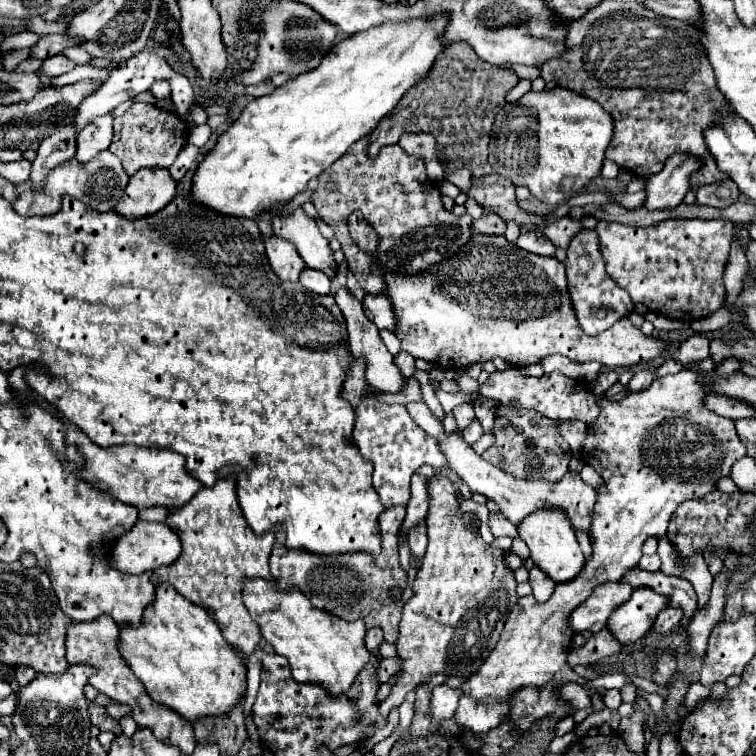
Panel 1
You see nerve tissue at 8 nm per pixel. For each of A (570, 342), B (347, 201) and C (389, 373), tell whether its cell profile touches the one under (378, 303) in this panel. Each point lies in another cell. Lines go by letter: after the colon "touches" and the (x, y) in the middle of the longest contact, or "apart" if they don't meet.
A: touches (392, 311)
B: touches (375, 293)
C: touches (368, 317)

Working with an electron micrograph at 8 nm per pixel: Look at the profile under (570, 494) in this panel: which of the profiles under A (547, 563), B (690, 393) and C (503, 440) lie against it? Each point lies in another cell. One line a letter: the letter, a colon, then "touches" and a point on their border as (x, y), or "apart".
A: touches (548, 509)
B: touches (593, 510)
C: touches (521, 478)

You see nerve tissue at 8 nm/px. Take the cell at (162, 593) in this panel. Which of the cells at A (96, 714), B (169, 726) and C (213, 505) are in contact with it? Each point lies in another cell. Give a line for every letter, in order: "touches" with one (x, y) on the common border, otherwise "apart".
A: apart
B: touches (143, 683)
C: touches (210, 616)

